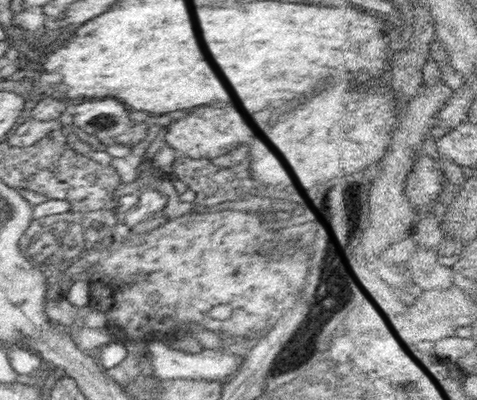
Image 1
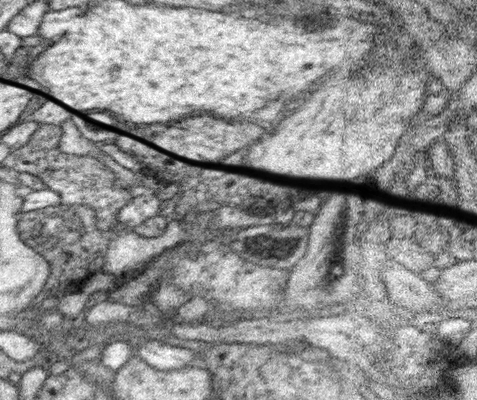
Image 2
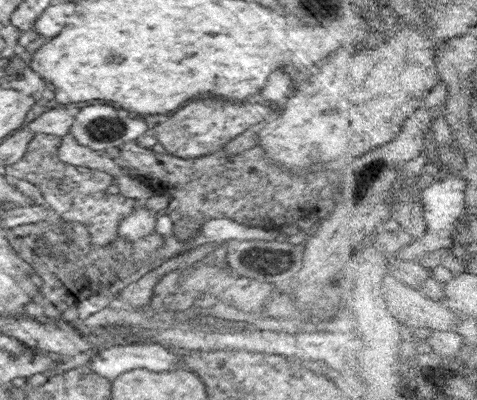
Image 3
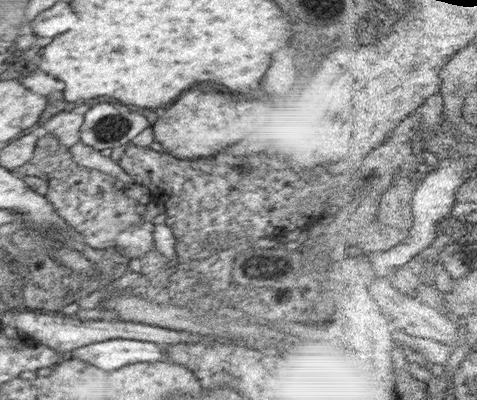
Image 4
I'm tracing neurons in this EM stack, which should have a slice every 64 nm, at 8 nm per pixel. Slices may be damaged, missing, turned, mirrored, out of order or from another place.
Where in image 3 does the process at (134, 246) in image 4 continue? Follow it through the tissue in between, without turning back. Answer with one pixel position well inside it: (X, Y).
(138, 225)

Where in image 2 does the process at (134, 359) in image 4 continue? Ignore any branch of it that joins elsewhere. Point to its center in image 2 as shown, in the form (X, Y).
(160, 356)

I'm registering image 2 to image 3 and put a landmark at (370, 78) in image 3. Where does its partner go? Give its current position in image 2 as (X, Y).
(366, 92)

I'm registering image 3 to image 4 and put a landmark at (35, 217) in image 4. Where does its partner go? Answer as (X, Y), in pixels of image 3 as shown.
(36, 219)

